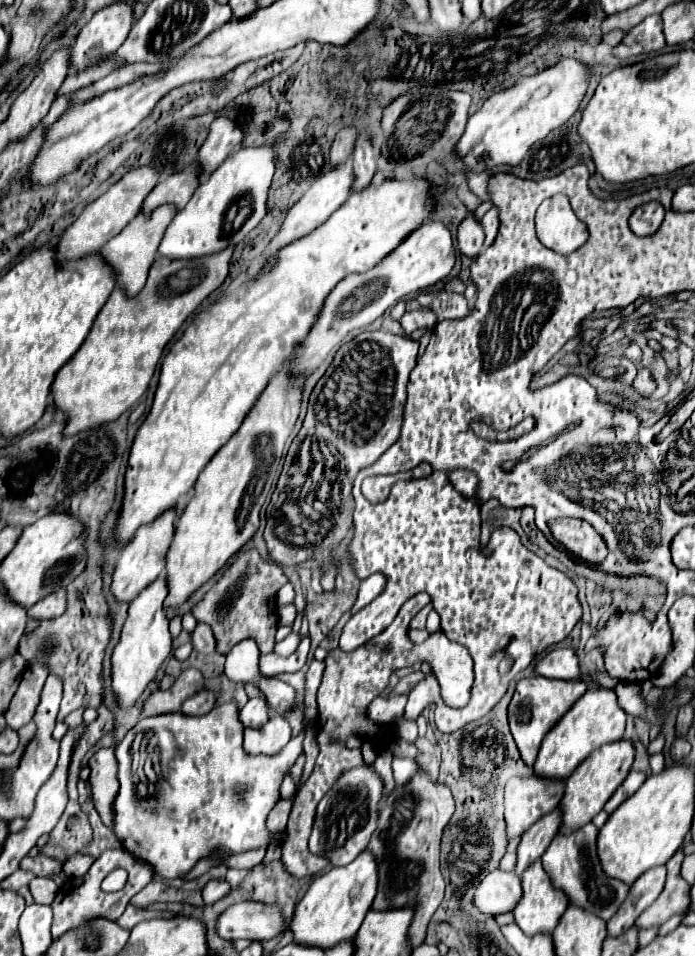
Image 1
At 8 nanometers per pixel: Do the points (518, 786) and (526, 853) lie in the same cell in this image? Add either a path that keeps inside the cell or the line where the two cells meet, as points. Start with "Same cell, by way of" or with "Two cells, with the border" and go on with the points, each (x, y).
Two cells, with the border (522, 836), (543, 815), (551, 813), (551, 811), (554, 811), (559, 806)

